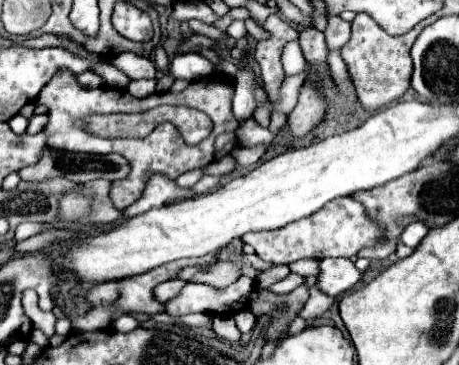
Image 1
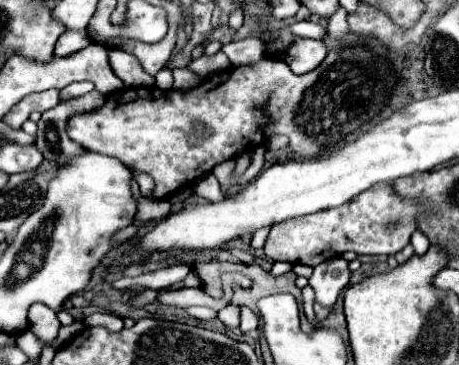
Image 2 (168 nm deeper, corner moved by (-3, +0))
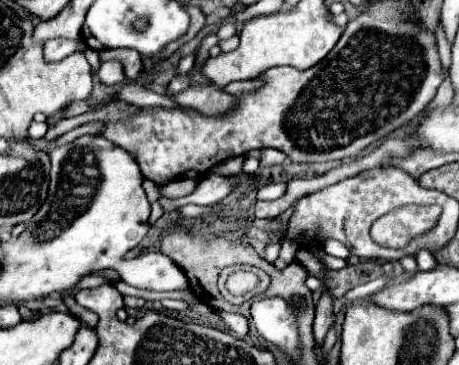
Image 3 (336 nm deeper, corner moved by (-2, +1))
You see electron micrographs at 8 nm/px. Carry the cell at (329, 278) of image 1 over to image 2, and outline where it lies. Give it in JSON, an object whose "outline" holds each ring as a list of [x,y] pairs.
{"outline":[[[331,257],[317,267],[313,267],[313,275],[309,285],[315,289],[315,301],[323,307],[333,307],[341,289],[349,283],[349,267],[343,257]]]}

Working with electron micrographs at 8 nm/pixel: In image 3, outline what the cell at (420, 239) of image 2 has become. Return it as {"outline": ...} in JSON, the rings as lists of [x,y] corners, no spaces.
{"outline":[[[418,250],[416,262],[418,262],[418,270],[430,270],[432,266],[436,266],[436,260],[428,250]]]}

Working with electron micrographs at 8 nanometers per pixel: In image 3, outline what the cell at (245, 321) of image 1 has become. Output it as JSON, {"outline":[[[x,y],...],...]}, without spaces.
{"outline":[[[222,312],[222,318],[224,318],[224,322],[228,324],[228,328],[232,330],[232,334],[234,334],[236,338],[244,338],[244,336],[248,334],[248,320],[246,320],[246,316]]]}

